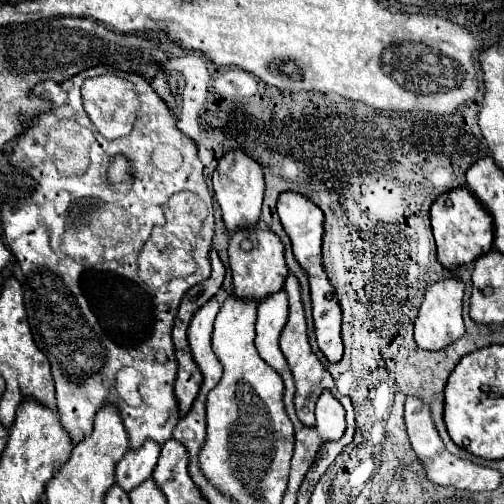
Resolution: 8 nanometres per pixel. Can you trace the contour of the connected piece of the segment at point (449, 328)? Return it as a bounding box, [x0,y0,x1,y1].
[414,277,464,351]

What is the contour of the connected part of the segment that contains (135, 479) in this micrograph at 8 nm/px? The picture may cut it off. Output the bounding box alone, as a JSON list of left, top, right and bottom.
[116,441,160,491]

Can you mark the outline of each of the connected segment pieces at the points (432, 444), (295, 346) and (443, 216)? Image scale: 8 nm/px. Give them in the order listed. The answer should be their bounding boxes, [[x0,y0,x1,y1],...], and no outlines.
[[406,395,502,491],[280,273,336,427],[430,187,492,269]]

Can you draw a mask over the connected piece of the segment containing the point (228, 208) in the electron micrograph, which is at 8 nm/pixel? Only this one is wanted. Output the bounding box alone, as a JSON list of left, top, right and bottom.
[212,151,264,233]

